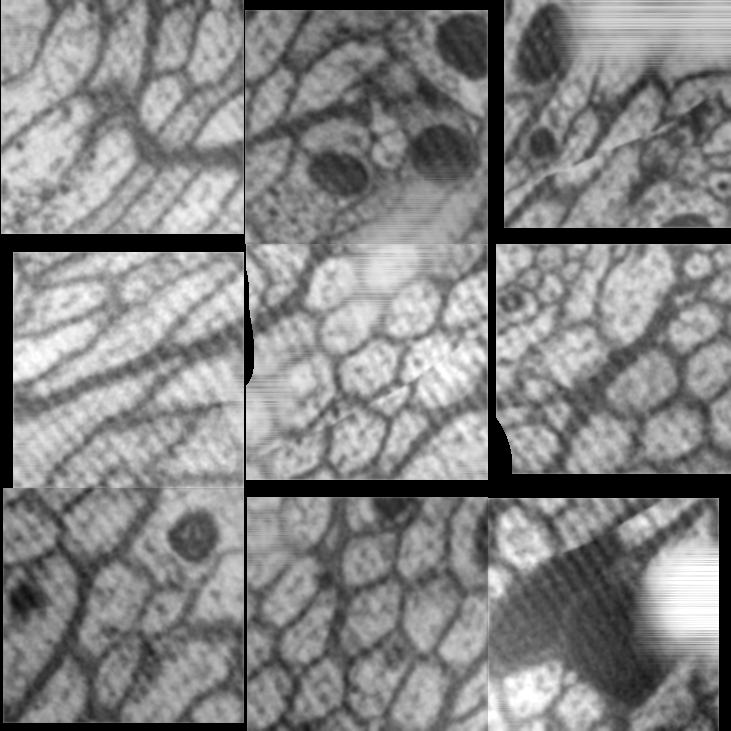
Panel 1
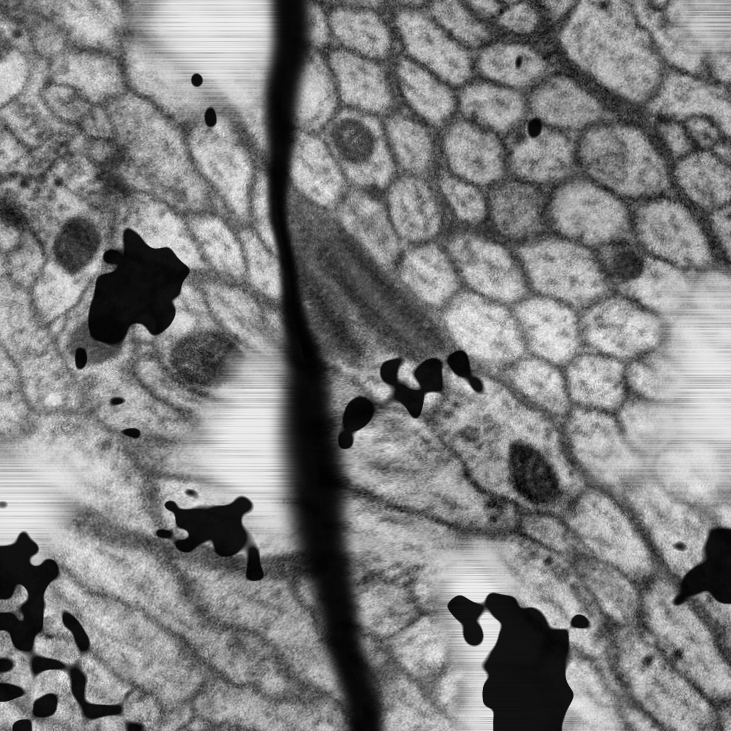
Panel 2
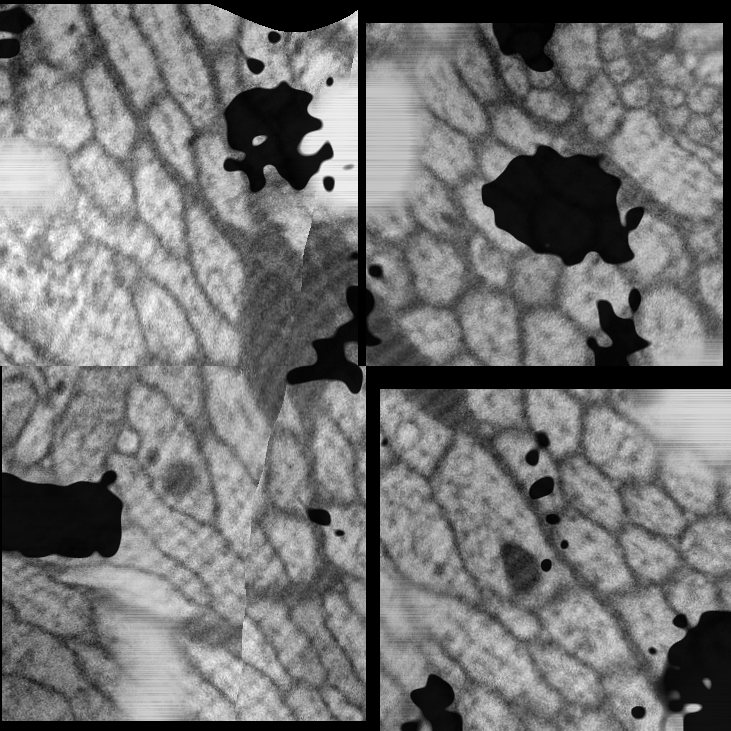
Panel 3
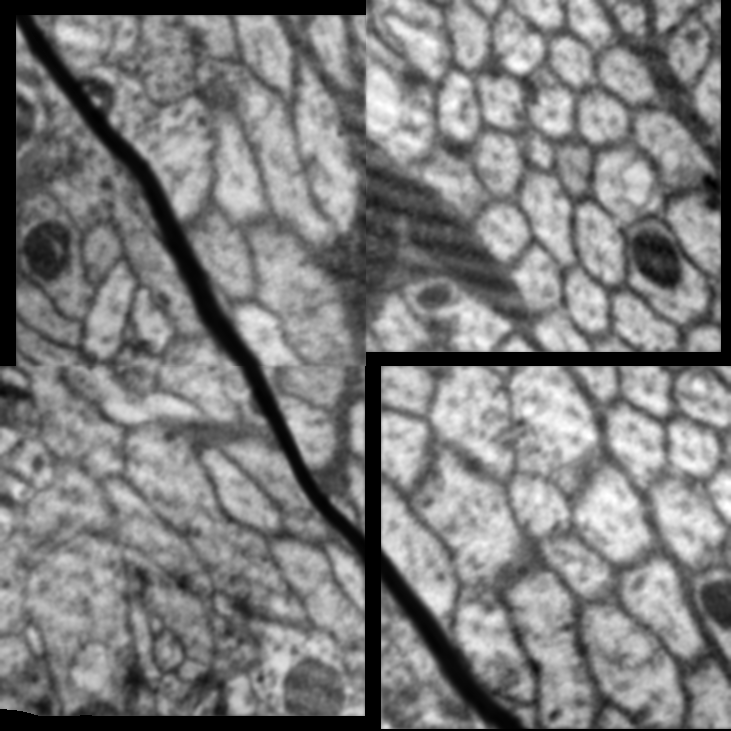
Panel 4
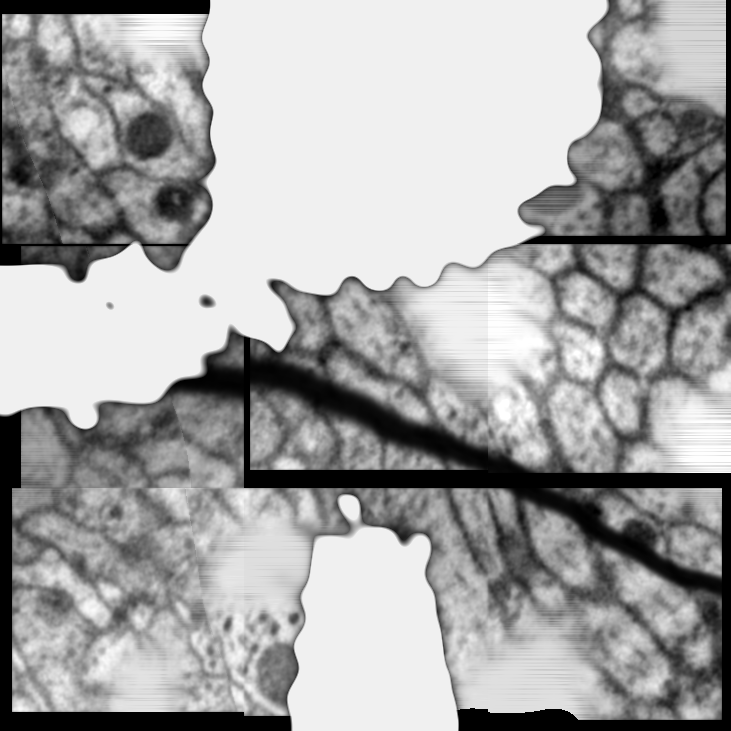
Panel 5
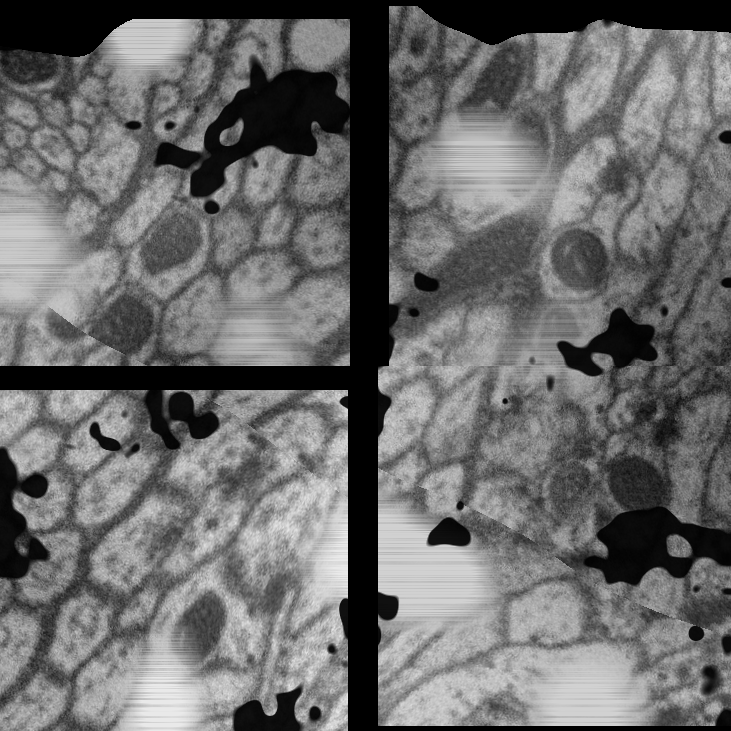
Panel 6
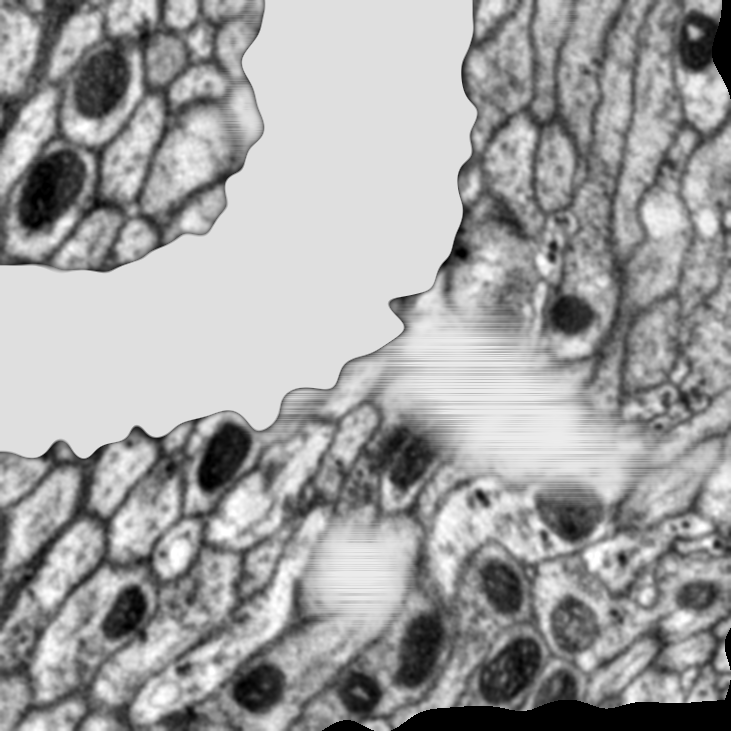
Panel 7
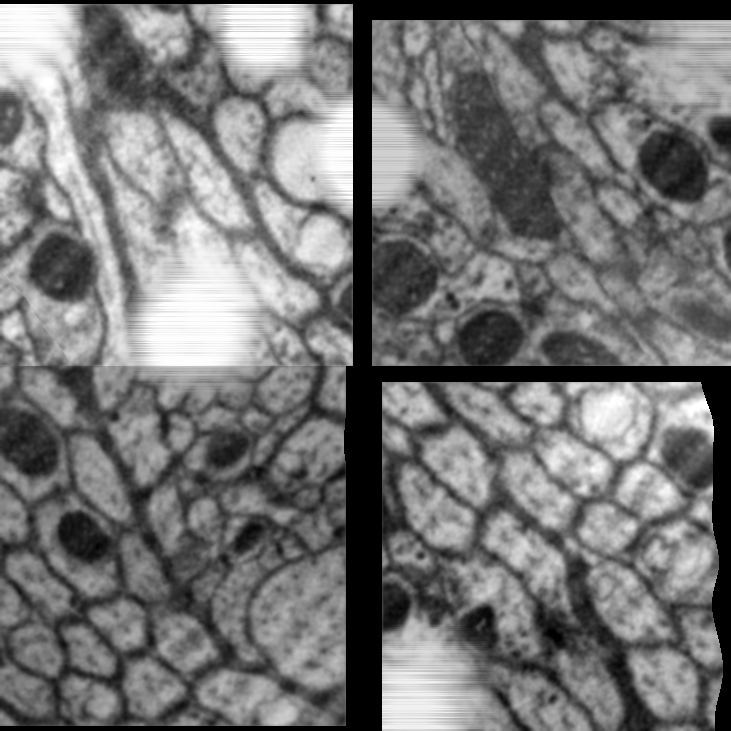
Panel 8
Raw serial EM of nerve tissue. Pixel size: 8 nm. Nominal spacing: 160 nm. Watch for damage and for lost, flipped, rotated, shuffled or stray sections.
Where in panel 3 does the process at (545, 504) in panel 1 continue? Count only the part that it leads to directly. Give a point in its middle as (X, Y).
(438, 271)

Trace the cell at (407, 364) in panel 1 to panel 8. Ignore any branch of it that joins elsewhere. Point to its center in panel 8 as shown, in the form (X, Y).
(5, 607)

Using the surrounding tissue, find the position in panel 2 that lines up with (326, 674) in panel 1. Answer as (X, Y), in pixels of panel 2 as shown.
(432, 158)

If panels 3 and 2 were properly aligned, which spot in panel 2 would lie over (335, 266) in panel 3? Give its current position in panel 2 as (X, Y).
(320, 235)

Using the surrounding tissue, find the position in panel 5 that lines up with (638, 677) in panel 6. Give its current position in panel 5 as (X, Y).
(67, 558)

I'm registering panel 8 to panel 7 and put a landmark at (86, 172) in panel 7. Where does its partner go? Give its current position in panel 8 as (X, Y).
(61, 541)

